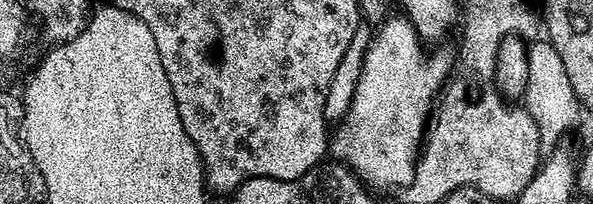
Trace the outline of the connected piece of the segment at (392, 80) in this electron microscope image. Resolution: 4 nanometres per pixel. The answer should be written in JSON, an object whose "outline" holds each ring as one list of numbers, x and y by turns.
{"outline":[[388,17,373,34,372,43,366,49,361,76,354,89,353,101,342,122,335,128,330,139,330,151,344,166,356,172,357,179,369,188,409,187,416,176,416,160,426,134,429,118,442,88,449,82,448,70,452,59,442,52,433,55,424,52,425,44,406,17]]}

